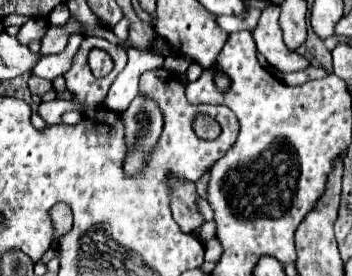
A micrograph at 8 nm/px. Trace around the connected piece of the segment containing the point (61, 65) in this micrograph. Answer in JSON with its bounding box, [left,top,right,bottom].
[32,34,82,80]

